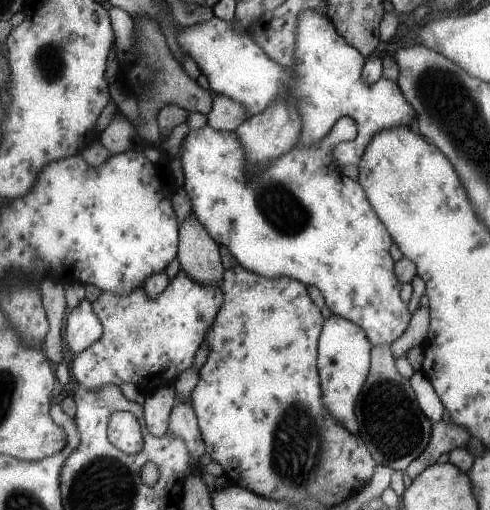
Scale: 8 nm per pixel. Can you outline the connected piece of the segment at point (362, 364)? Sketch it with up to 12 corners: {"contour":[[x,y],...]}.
{"contour":[[326,319],[318,346],[326,410],[358,434],[354,408],[373,343],[361,326]]}

